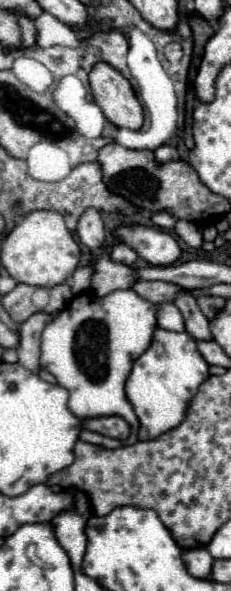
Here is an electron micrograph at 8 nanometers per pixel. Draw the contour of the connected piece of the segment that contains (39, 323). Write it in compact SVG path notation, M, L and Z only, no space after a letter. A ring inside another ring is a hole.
M36 313L20 325L20 347L16 349L20 359L18 363L32 373L40 371L40 335L52 317L54 315L48 313Z

